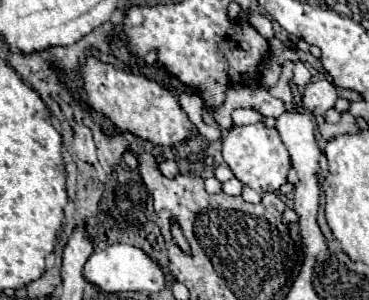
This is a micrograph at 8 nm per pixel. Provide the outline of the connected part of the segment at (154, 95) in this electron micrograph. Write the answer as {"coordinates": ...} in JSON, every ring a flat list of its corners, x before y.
{"coordinates":[[90,56,80,66,80,82,86,94,86,102,98,114,114,122,120,130,128,130,134,136,160,146,174,146,176,142,192,136,192,122,188,120,180,102,156,80,148,80,142,74,124,72]]}

